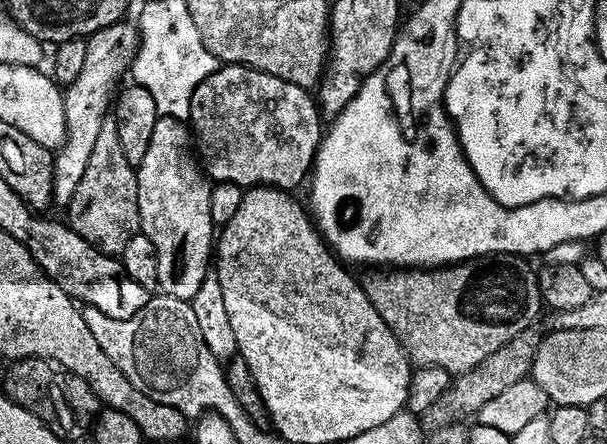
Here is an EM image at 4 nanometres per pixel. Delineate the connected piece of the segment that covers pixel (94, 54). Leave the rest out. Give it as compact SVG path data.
M122 23L119 25L112 25L107 27L103 31L99 31L94 37L88 38L89 46L87 47L87 64L84 65L83 71L79 75L79 79L75 79L75 83L71 83L63 93L63 140L56 150L55 160L53 163L53 198L54 204L61 206L61 209L68 208L70 202L73 201L75 191L79 189L79 183L83 183L83 175L87 175L87 163L91 163L91 151L95 151L95 142L99 139L99 131L102 130L102 125L107 119L108 109L111 109L111 100L113 94L111 91L113 89L113 83L121 76L128 74L132 70L133 62L137 60L137 51L141 48L141 34L139 32L138 26L136 24L129 25L130 23Z

